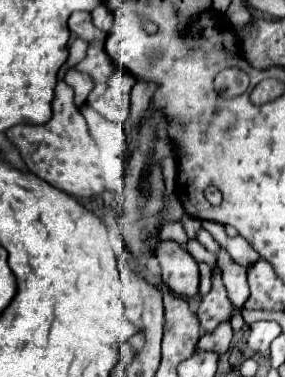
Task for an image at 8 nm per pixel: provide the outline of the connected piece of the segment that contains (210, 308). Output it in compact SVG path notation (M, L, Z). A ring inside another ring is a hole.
M215 266L211 272L211 292L207 296L203 296L197 316L201 322L201 330L203 332L213 332L217 328L217 324L221 324L223 320L231 318L231 302L227 298L225 286L221 282L221 268Z

